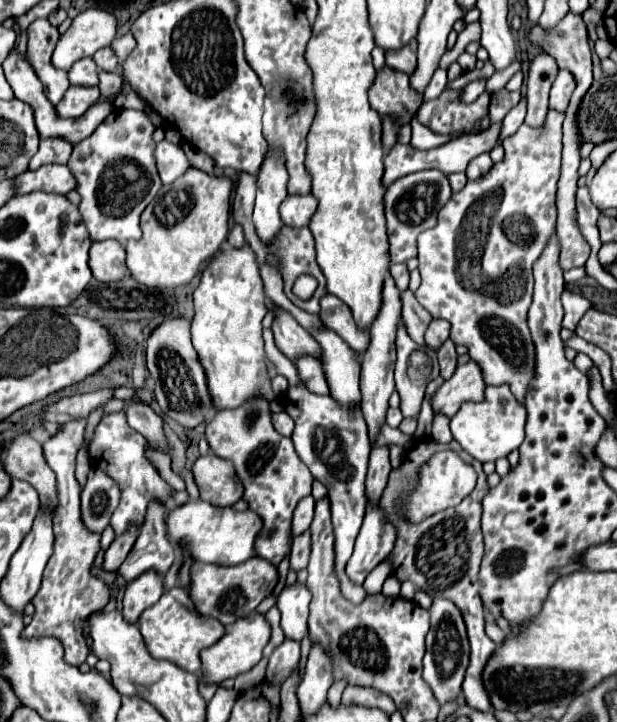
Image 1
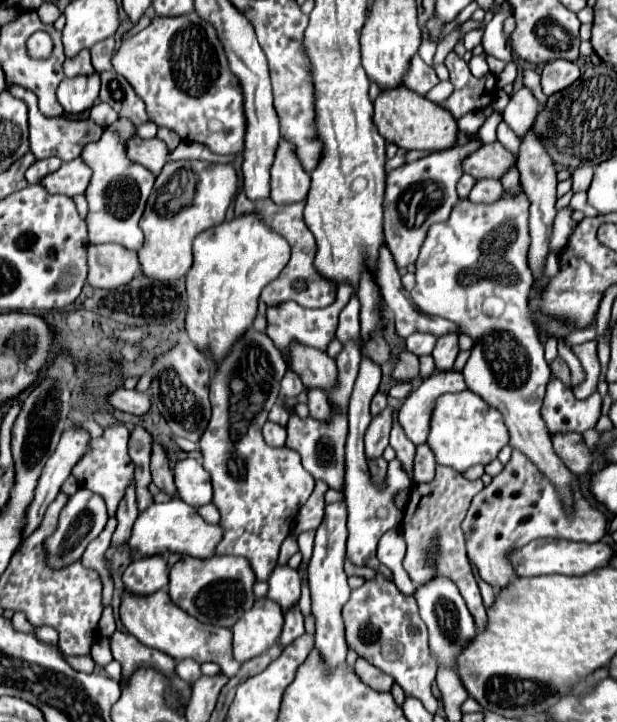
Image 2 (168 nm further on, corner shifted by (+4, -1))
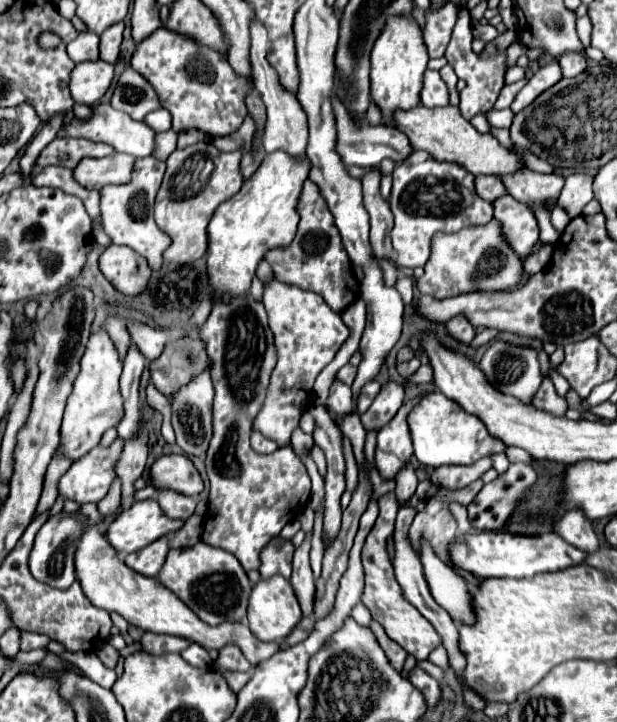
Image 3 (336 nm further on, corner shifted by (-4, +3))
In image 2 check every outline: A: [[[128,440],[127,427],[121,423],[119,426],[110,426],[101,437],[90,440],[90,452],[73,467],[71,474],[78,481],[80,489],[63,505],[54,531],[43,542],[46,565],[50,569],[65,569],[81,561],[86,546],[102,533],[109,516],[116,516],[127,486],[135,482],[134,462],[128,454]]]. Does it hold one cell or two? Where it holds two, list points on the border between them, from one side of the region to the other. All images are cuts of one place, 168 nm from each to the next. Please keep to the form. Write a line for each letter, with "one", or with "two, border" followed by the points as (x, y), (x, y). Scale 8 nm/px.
A: two, border (80, 488), (87, 488), (95, 492), (105, 504), (108, 516)

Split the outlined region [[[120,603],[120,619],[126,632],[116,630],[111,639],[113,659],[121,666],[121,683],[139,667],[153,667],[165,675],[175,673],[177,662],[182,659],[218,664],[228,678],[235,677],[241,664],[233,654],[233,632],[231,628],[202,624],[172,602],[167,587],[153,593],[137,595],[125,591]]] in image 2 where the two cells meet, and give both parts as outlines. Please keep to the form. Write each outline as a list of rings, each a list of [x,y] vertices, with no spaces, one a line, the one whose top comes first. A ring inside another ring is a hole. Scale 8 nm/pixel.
[[[167,587],[153,593],[137,595],[125,591],[120,603],[120,619],[126,632],[133,635],[143,645],[159,649],[174,657],[176,662],[182,659],[205,661],[218,664],[228,678],[235,677],[241,664],[233,654],[233,632],[231,628],[202,624],[172,602]]]
[[[116,630],[109,639],[111,639],[113,659],[122,665],[121,683],[126,682],[130,674],[139,667],[153,667],[165,675],[175,673],[177,662],[174,657],[159,649],[143,645],[130,633]]]

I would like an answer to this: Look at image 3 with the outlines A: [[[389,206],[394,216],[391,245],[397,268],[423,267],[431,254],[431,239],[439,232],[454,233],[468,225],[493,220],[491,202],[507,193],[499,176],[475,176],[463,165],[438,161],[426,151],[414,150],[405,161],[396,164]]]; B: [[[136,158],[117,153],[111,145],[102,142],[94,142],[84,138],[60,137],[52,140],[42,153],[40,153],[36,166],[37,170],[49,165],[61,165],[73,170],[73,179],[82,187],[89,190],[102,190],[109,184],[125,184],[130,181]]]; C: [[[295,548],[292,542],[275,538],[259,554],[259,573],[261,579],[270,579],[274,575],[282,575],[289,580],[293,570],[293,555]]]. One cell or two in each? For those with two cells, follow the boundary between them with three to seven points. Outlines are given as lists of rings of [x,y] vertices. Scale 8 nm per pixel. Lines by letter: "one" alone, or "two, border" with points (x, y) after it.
A: two, border (475, 176), (473, 178), (475, 192), (490, 202)
B: two, border (115, 152), (100, 157), (84, 156), (73, 169)
C: one

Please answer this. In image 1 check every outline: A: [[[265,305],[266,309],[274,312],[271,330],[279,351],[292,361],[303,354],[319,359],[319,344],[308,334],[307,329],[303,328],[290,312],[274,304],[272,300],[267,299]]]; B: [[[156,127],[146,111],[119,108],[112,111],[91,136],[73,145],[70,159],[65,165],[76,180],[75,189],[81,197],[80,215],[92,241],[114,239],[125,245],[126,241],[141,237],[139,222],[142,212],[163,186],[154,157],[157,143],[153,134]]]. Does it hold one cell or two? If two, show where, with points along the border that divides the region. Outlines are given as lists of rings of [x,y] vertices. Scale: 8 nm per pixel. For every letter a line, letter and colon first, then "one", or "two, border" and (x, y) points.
A: one
B: one

